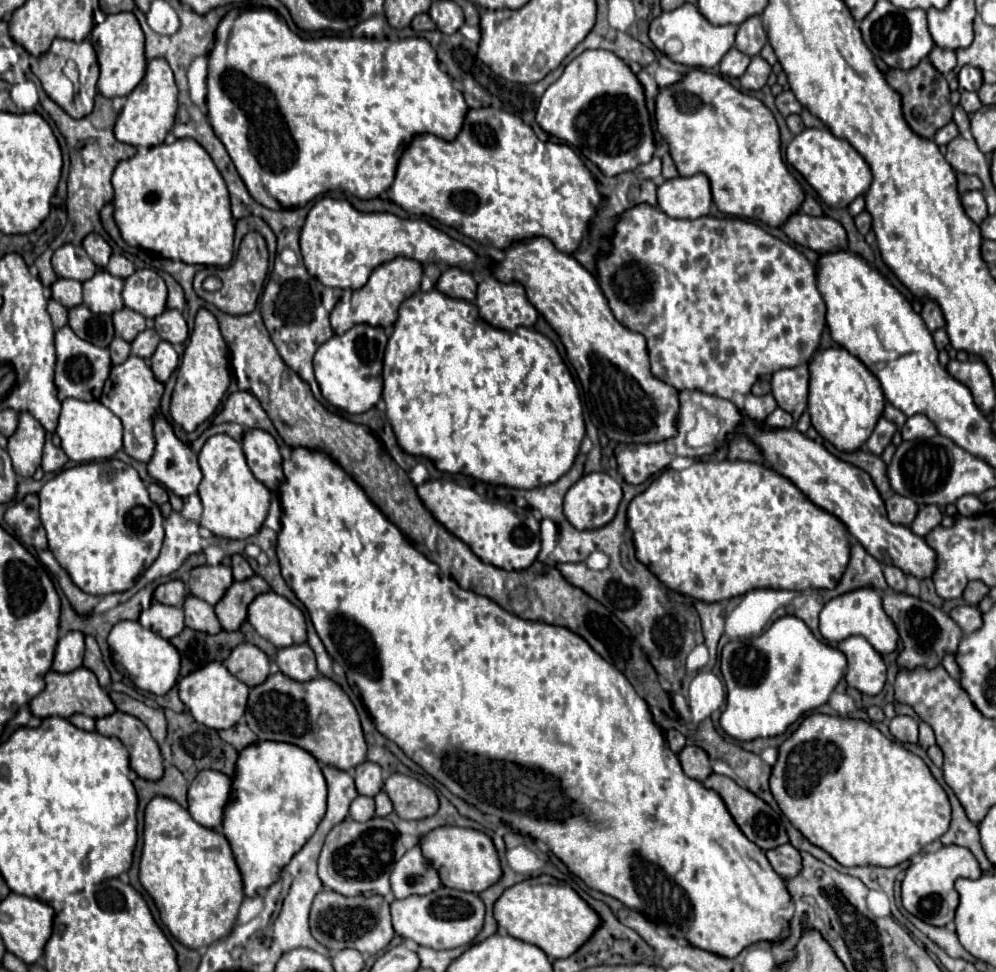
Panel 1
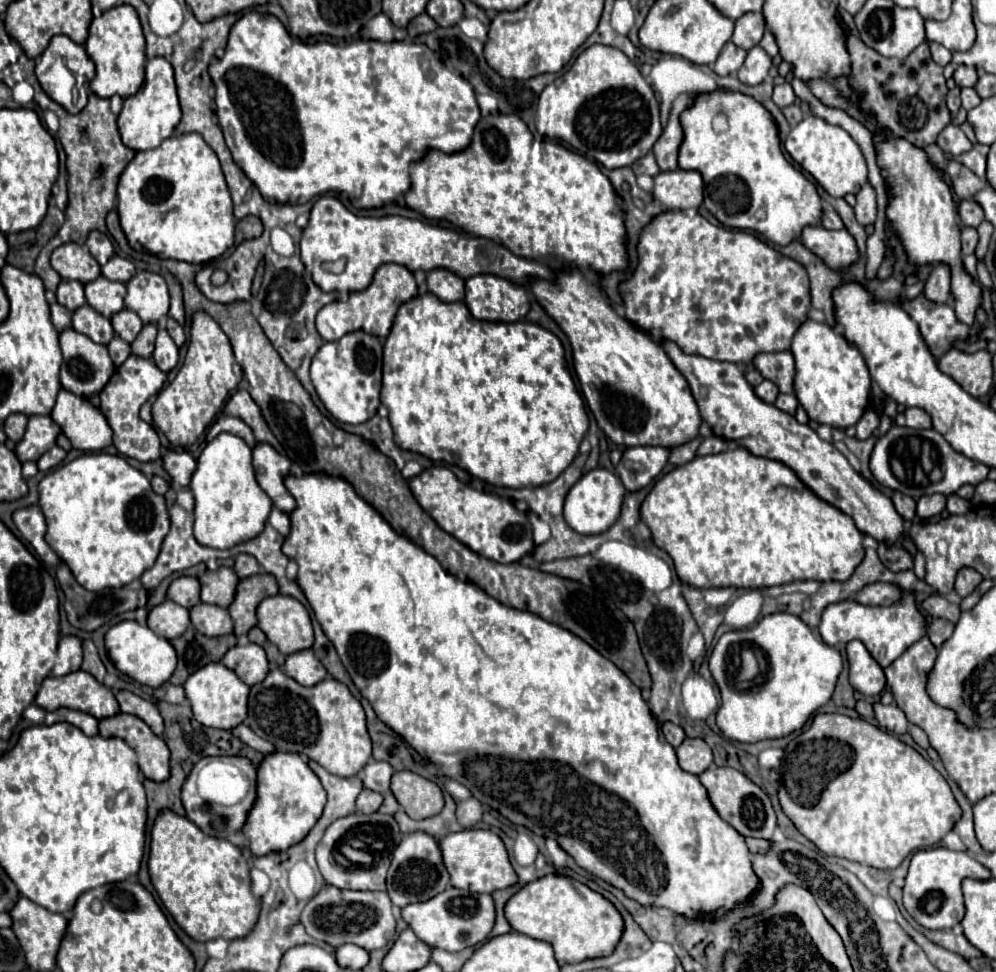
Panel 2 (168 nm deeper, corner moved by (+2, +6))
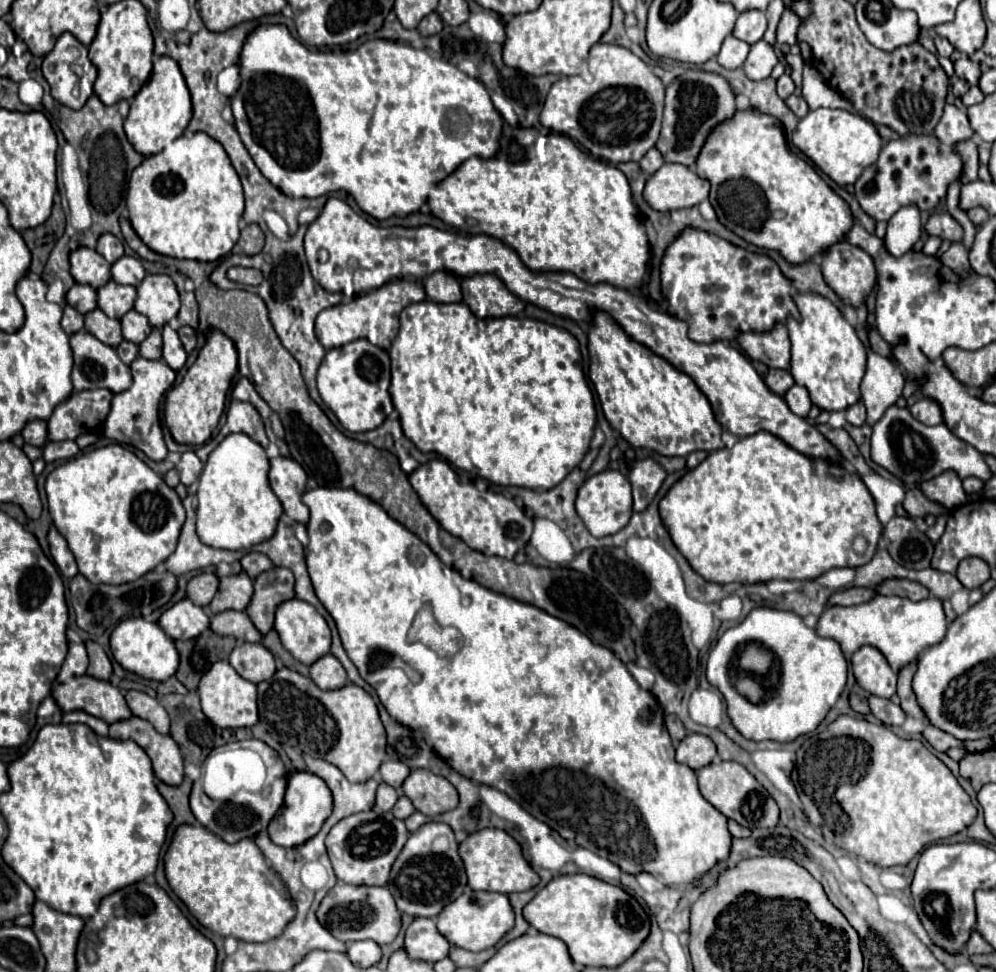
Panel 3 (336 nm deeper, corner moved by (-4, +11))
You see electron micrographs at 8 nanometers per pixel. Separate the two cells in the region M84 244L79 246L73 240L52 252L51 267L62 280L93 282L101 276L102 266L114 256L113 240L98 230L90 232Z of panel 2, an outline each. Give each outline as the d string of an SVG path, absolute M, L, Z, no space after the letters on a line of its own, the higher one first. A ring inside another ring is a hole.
M98 230L90 232L84 244L101 267L114 256L113 240L103 232Z
M75 240L57 247L50 257L51 267L62 280L88 284L101 276L101 265L91 256L86 245L79 246Z

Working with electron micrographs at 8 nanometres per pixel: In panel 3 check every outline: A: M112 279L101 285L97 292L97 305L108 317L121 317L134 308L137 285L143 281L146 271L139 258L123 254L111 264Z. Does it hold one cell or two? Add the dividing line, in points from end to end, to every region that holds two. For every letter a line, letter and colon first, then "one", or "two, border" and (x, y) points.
A: two, border (112, 277), (120, 284), (130, 284), (136, 287)

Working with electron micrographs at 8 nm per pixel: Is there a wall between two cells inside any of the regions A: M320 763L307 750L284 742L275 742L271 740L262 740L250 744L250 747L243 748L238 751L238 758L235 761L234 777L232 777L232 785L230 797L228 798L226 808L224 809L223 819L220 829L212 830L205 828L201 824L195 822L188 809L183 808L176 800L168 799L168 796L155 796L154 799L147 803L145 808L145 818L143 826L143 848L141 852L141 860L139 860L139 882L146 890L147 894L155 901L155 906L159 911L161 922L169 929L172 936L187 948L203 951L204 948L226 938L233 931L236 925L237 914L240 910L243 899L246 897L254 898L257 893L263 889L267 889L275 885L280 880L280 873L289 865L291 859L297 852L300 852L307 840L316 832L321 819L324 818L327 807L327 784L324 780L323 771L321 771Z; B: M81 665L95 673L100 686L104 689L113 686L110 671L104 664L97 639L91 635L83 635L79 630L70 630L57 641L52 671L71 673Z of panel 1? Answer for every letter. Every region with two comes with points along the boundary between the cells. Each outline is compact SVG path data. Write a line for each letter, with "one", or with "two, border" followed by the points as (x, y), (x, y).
A: two, border (220, 830), (232, 851), (232, 856), (240, 874), (243, 893), (246, 896)
B: two, border (85, 635), (84, 650), (82, 664)

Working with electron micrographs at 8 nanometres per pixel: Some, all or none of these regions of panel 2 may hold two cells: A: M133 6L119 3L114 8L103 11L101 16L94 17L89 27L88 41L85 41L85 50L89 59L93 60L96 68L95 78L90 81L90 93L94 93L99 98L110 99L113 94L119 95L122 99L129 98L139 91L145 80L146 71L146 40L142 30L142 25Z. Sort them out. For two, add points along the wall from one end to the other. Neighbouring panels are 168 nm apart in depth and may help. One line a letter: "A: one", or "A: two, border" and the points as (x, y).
A: one

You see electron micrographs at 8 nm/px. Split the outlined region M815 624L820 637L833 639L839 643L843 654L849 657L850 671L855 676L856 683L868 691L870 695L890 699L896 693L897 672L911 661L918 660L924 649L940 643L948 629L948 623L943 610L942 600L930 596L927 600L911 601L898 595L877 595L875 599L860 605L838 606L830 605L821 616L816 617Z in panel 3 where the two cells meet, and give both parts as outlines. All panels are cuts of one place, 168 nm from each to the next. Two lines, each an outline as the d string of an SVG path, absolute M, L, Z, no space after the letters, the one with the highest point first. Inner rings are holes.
M877 595L875 599L860 605L830 605L815 624L820 637L839 643L843 654L849 657L862 645L872 645L887 658L891 670L896 674L911 661L918 660L924 649L940 643L948 629L942 600L930 596L927 600L911 601L898 595Z
M862 645L858 651L852 653L849 656L849 667L855 676L856 683L868 691L870 695L890 699L896 693L897 674L891 670L883 653L872 645Z

